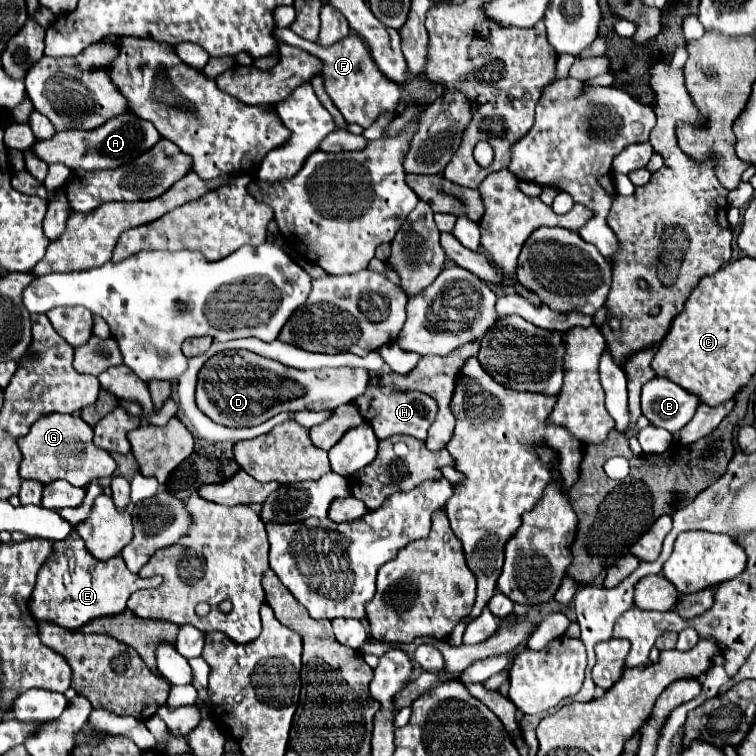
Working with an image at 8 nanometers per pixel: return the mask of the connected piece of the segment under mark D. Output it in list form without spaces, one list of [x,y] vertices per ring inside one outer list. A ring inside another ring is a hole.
[[[225,350],[211,356],[199,370],[197,408],[213,422],[229,428],[257,426],[279,412],[323,412],[349,404],[363,396],[369,386],[369,372],[363,368],[295,370],[249,350]]]

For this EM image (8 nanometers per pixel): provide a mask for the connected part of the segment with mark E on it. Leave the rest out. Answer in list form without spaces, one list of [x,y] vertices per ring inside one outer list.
[[[71,532],[67,536],[67,540],[61,540],[61,542],[53,542],[53,554],[51,558],[41,566],[39,570],[39,576],[37,576],[37,586],[33,590],[33,596],[29,600],[29,610],[31,614],[37,618],[37,620],[51,620],[63,628],[79,628],[83,624],[87,624],[89,620],[93,618],[99,618],[99,616],[113,616],[113,614],[119,614],[127,608],[127,600],[129,596],[135,592],[135,590],[141,590],[141,588],[157,588],[161,584],[161,576],[153,576],[153,578],[141,578],[133,572],[129,572],[129,568],[123,564],[123,558],[117,556],[117,558],[111,558],[111,560],[97,560],[89,554],[89,550],[85,548],[83,540]]]

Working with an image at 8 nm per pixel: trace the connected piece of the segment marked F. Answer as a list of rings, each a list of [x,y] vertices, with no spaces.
[[[277,28],[275,30],[275,38],[279,42],[287,42],[293,46],[299,46],[303,50],[311,50],[317,58],[323,60],[323,82],[325,82],[325,90],[331,96],[333,104],[339,108],[339,112],[343,114],[343,118],[351,124],[359,124],[363,128],[369,128],[373,124],[373,120],[381,114],[381,112],[395,112],[401,92],[399,86],[395,82],[391,82],[375,64],[375,60],[371,58],[369,48],[365,46],[365,42],[357,36],[357,34],[349,34],[345,40],[329,46],[329,48],[321,48],[317,42],[309,42],[301,36],[297,36],[295,32],[291,32],[289,28]]]

